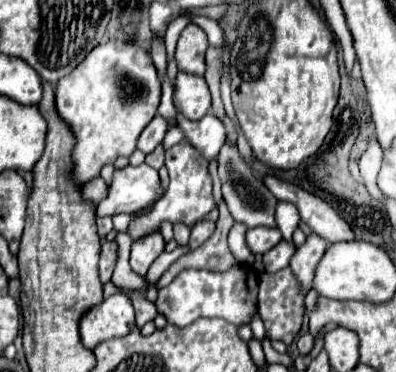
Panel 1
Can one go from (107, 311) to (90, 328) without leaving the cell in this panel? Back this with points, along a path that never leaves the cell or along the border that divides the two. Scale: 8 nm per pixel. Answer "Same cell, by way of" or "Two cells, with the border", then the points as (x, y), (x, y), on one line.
Same cell, by way of (102, 323)

